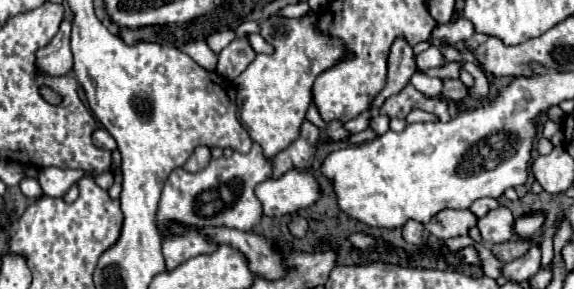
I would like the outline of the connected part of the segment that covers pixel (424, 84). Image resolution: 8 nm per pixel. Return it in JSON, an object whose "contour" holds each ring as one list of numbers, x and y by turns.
{"contour":[[416,72,410,82,416,86,416,90,420,90,426,96,438,96,444,88,444,82,440,78,430,78,430,76,420,74,420,72]]}

